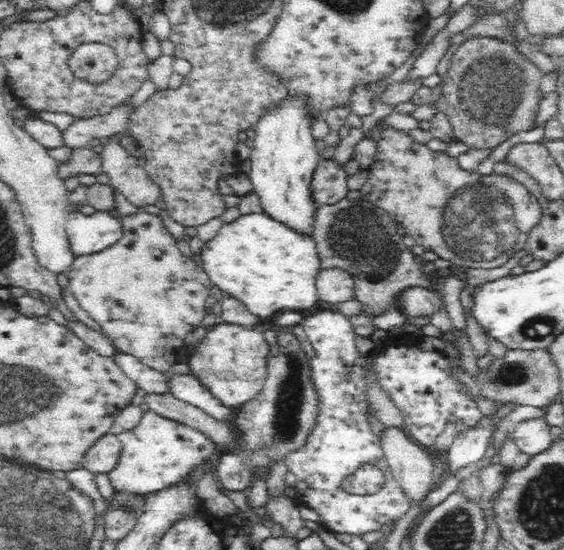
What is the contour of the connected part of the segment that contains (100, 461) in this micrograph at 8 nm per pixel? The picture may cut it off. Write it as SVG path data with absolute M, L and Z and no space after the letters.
M118 435L101 436L84 456L85 468L94 473L109 473L115 470L121 456L122 444Z

